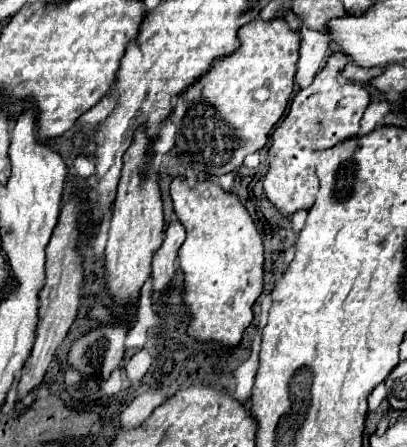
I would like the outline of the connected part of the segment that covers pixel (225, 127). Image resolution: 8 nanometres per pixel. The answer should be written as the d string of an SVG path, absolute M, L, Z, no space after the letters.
M284 18L272 20L252 20L242 26L238 32L240 48L230 56L222 56L222 60L214 60L208 72L204 72L190 88L180 92L172 122L176 126L176 146L178 154L184 154L196 174L226 174L238 170L246 154L252 154L266 146L270 132L276 122L282 118L286 104L294 90L294 74L298 64L298 46L300 36L298 30L292 30Z

